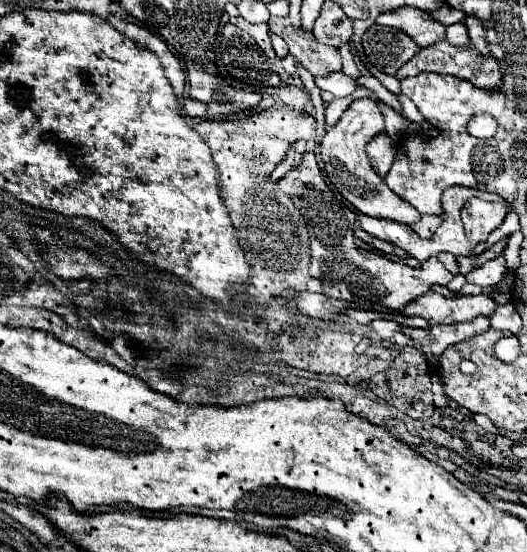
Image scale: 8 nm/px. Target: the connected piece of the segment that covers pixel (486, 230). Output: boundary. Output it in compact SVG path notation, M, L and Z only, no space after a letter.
M470 198L462 206L462 222L466 238L472 244L486 242L488 234L502 224L506 212L508 212L506 202L482 202L478 198Z

